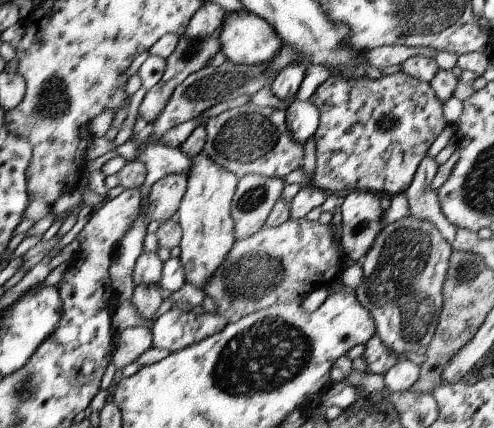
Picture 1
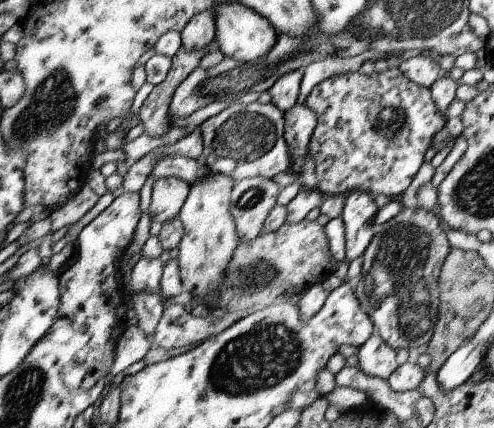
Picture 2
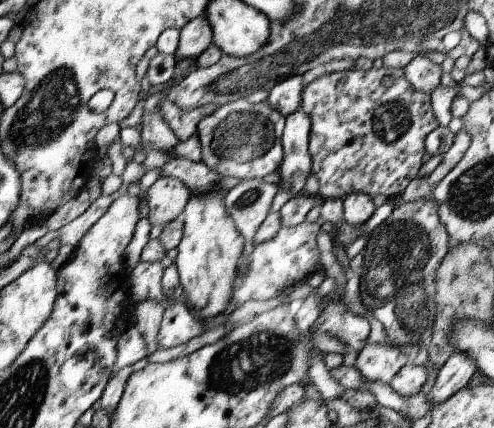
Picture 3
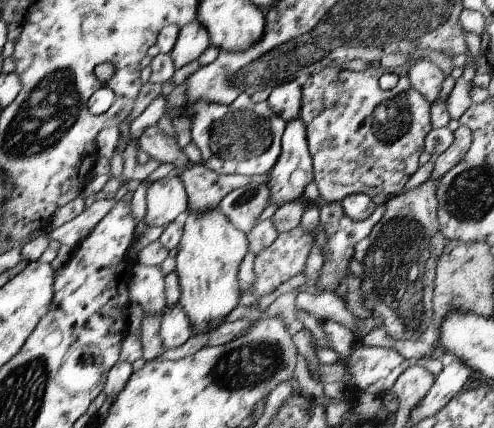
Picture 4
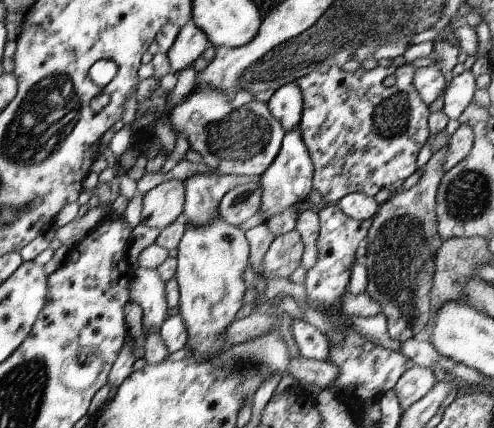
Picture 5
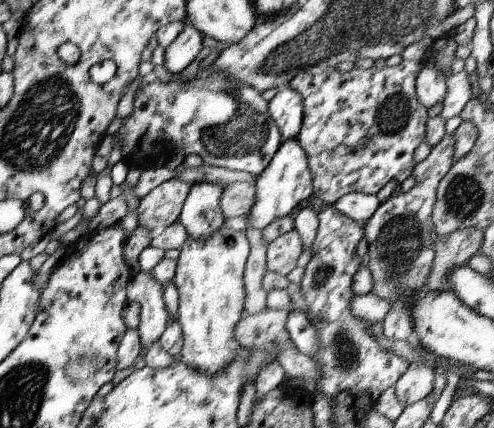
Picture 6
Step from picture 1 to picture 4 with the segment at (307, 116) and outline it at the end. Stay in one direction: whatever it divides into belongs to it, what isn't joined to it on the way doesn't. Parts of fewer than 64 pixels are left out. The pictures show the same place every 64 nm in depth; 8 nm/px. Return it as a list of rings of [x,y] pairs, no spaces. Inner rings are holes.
[[[297,116],[285,124],[281,136],[281,156],[269,172],[267,186],[271,188],[271,202],[283,206],[303,198],[303,188],[313,180],[313,158],[307,146],[305,122]]]

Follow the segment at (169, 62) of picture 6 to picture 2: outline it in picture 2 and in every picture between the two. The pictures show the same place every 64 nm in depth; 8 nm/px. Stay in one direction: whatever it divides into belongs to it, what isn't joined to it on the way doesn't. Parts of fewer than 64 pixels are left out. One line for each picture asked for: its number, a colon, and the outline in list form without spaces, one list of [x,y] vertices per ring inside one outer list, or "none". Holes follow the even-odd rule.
2: [[[215,8],[193,16],[193,20],[181,30],[183,50],[201,50],[215,40]]]
3: [[[205,14],[197,16],[179,30],[179,48],[175,50],[173,56],[175,60],[193,60],[203,50],[207,50],[211,40],[213,40],[213,32],[211,32],[211,24],[207,22],[207,16]]]
4: [[[197,18],[193,22],[185,24],[179,30],[179,38],[169,54],[173,58],[175,70],[179,70],[183,64],[187,64],[191,60],[197,60],[201,56],[201,52],[209,46],[211,46],[209,32],[205,30],[205,26]]]
5: [[[189,20],[177,34],[171,50],[167,52],[167,60],[171,66],[171,74],[179,74],[179,70],[185,70],[197,56],[203,54],[203,50],[209,48],[209,40],[201,28],[195,26],[193,20]]]

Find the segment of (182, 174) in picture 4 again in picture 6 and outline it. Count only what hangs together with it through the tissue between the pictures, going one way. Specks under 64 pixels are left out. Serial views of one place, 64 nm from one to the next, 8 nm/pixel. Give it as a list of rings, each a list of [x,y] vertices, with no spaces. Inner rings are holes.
[[[199,182],[189,188],[179,216],[183,228],[187,230],[187,238],[205,240],[225,224],[219,208],[219,200],[225,188],[227,186],[207,182]]]

